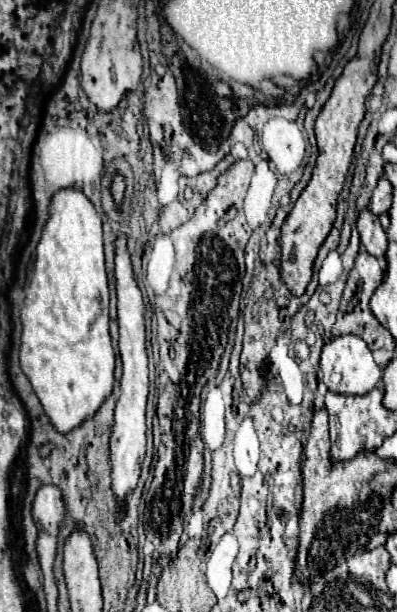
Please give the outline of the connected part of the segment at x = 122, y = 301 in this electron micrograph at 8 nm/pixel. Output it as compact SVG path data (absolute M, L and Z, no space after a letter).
M123 232L115 234L115 288L117 288L117 316L119 316L119 354L123 362L121 376L121 396L115 406L115 420L109 438L111 450L111 478L113 492L119 500L125 500L129 492L137 486L143 458L145 458L145 404L149 392L147 380L147 352L145 352L145 306L141 290L137 286L131 258L127 250L127 236Z

